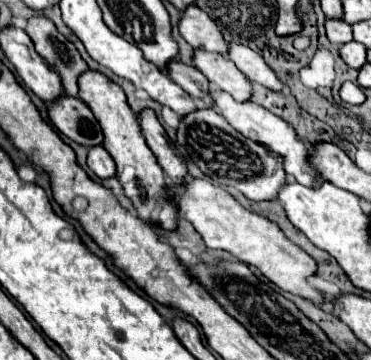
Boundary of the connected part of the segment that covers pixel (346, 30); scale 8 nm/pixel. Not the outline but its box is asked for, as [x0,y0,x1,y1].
[324,19,352,47]

